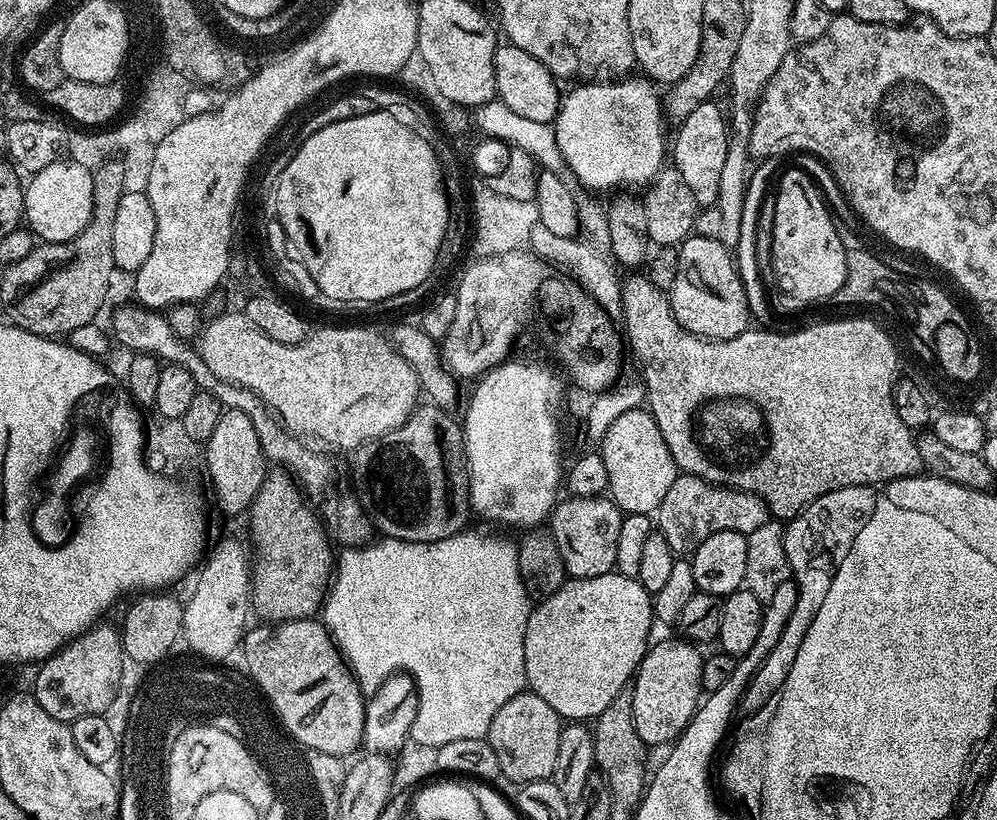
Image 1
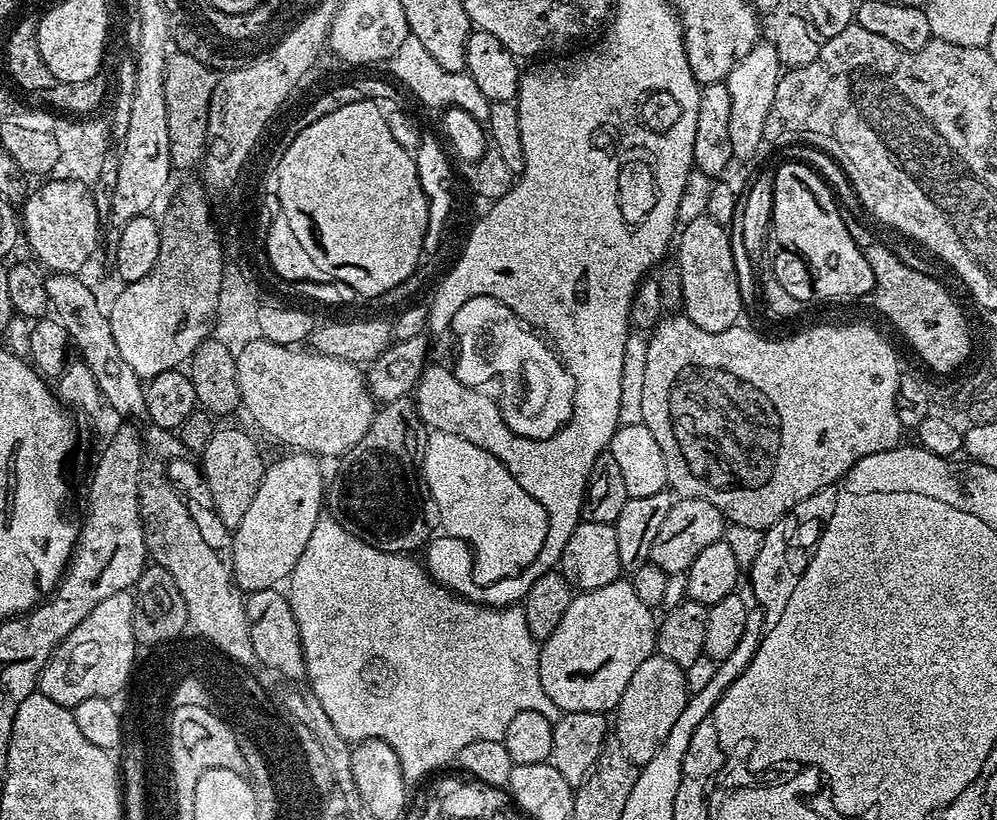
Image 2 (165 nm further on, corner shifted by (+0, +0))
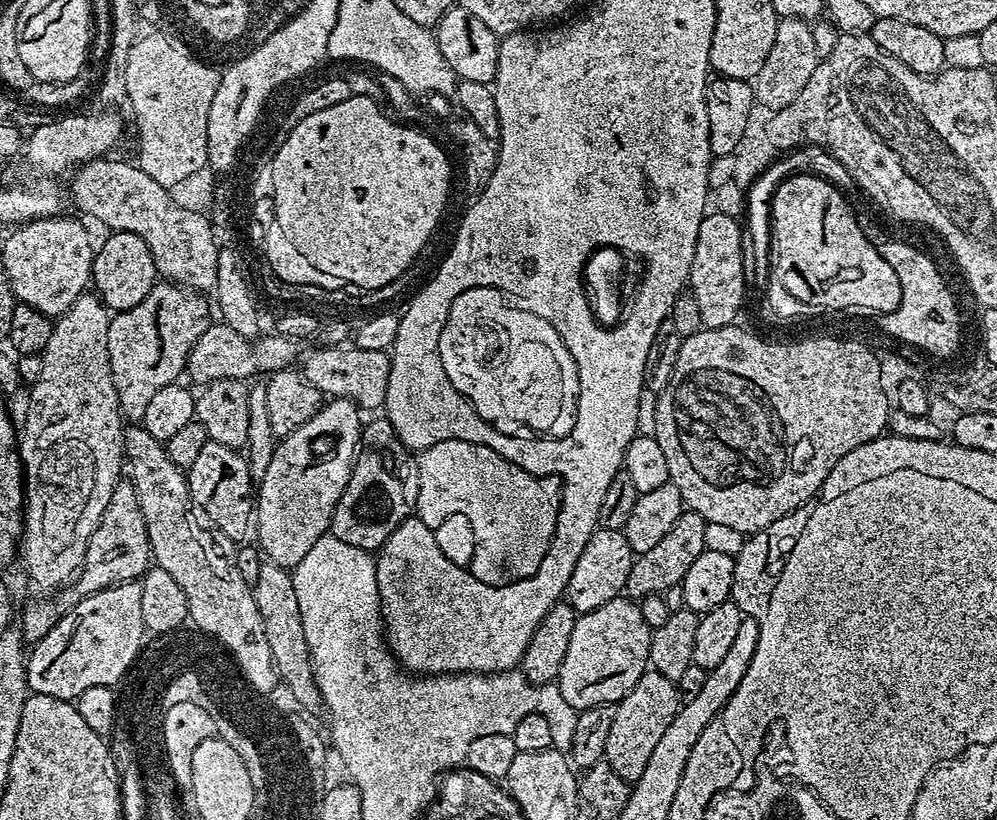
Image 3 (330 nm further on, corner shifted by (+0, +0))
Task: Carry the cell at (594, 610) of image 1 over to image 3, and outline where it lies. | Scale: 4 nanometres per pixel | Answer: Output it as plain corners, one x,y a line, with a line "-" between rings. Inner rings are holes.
623,595
615,596
606,606
598,606
598,610
579,613
560,671
562,698
578,710
619,704
634,682
649,671
651,637
652,629
646,626
646,618
642,618
639,603

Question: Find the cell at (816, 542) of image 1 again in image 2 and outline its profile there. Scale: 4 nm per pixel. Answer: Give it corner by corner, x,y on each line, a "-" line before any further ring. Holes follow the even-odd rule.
835,487
823,488
810,494
810,498
798,502
781,520
774,522
774,526
770,526
764,532
764,541
757,551
757,558
754,559
751,566
750,575
752,575
753,584
753,597
751,596
751,599
754,601
755,607
764,613
765,625
770,626
772,595
777,594
775,586
777,584
795,585
800,578
800,573
804,570
805,561
803,559
788,560
788,552
804,551
804,554
811,553
820,541
820,536
824,532
824,525
827,524
830,514
834,514
837,495
838,492

